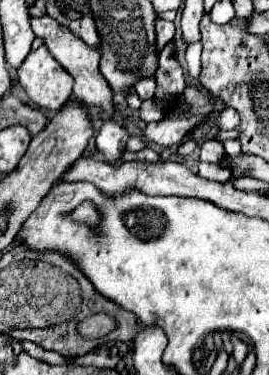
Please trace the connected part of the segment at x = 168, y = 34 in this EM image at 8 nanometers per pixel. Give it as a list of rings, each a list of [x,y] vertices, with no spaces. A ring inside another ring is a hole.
[[[157,19],[155,21],[155,33],[157,33],[157,39],[155,39],[155,43],[157,43],[157,53],[169,43],[169,41],[173,41],[173,37],[175,37],[175,25],[171,23],[171,21],[163,21],[163,19]]]

